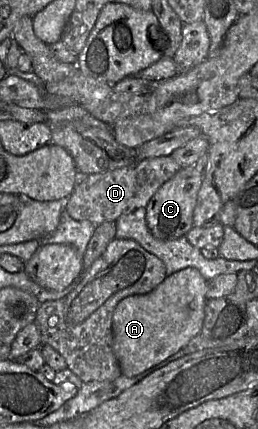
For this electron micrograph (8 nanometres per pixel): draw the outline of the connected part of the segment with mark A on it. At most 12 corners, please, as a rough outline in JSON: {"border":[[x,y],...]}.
{"border":[[193,267],[113,312],[113,349],[134,377],[195,337],[208,281]]}

